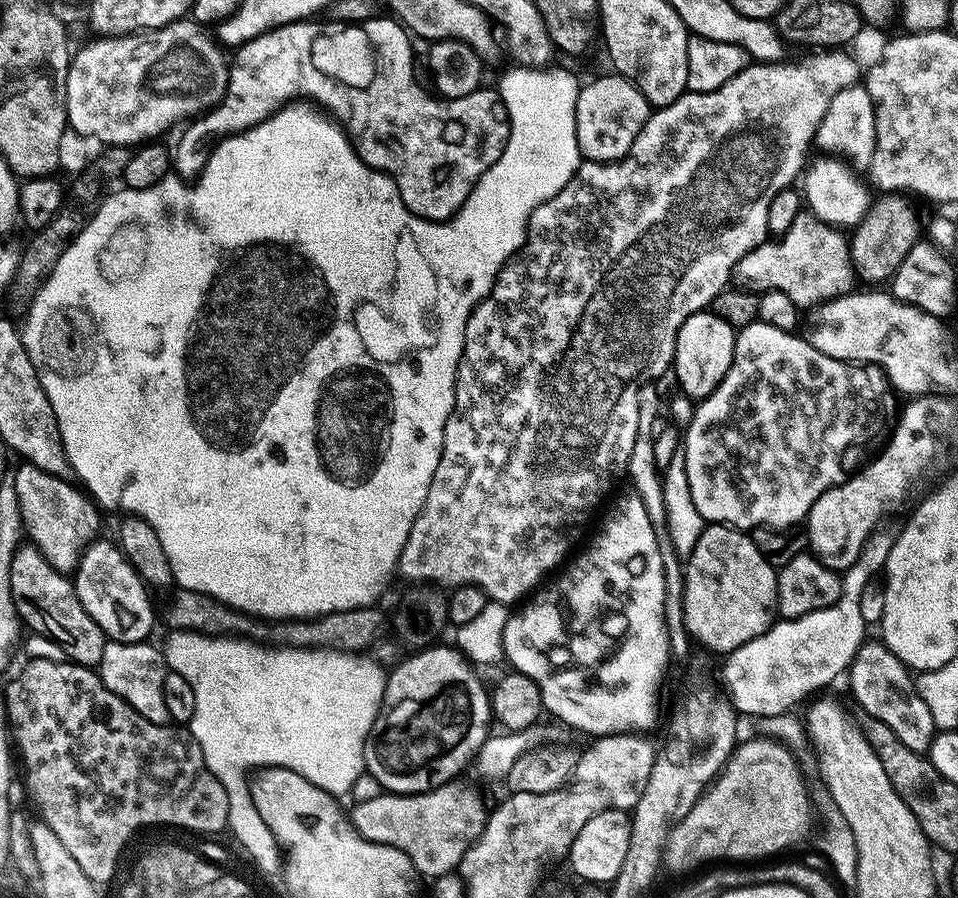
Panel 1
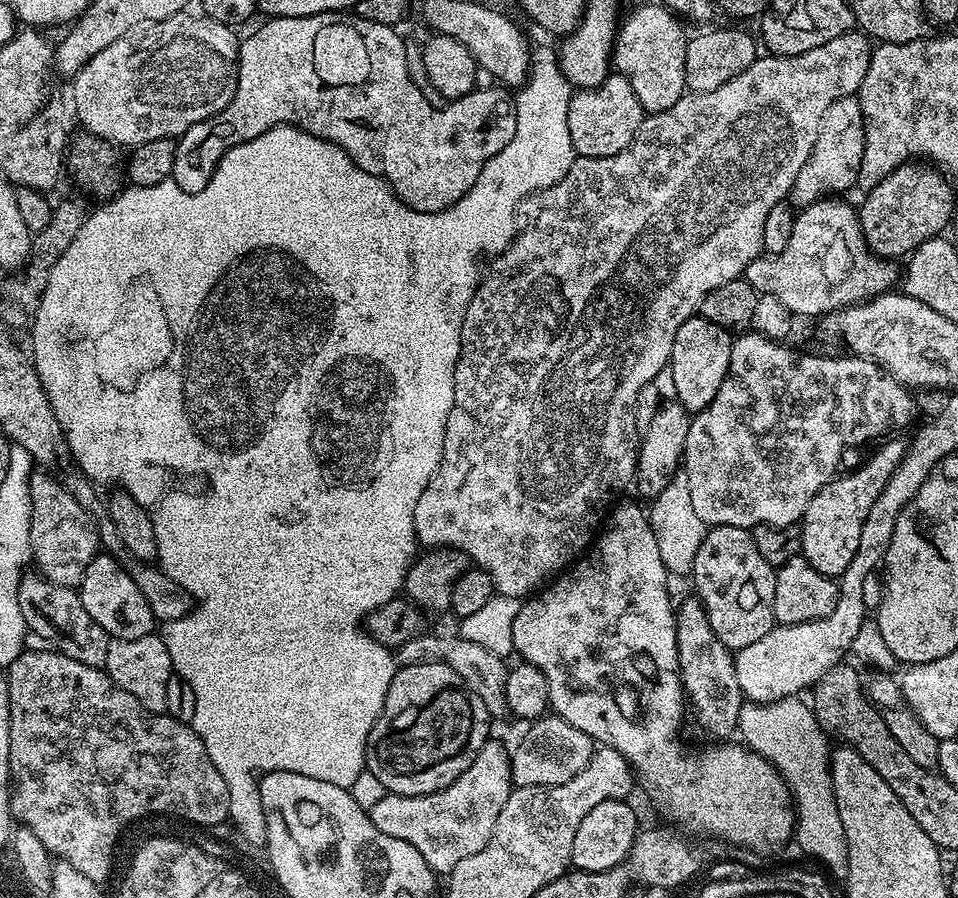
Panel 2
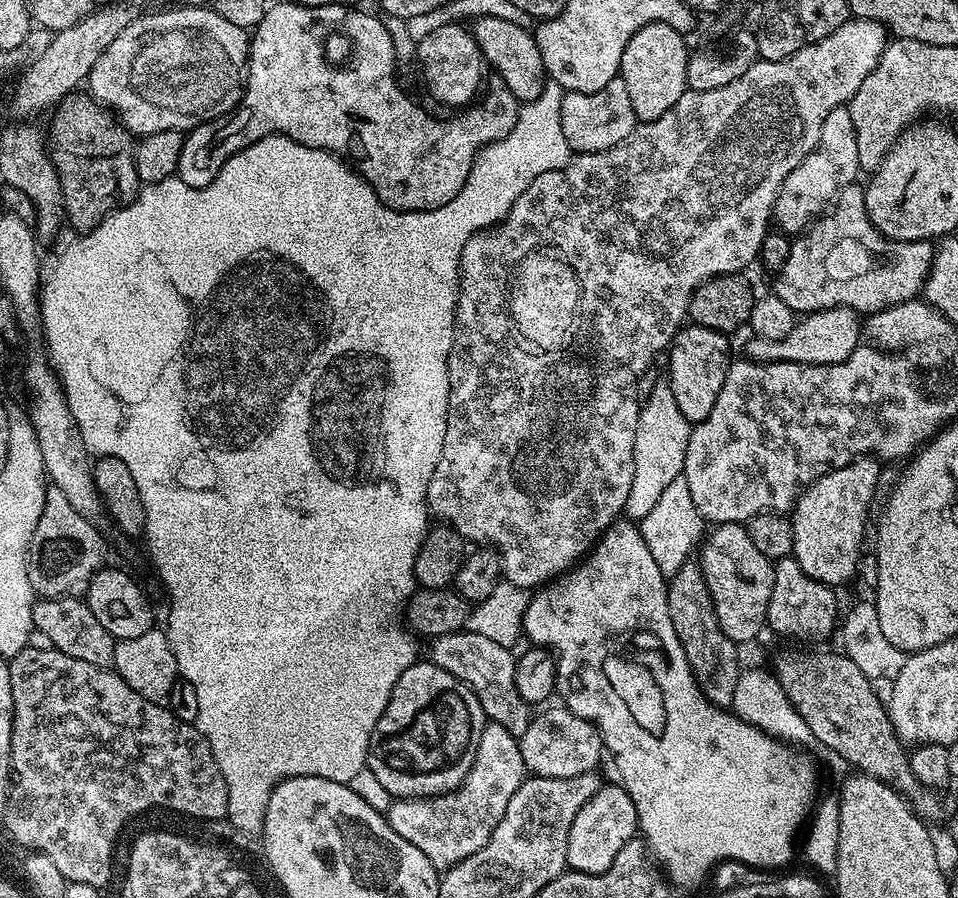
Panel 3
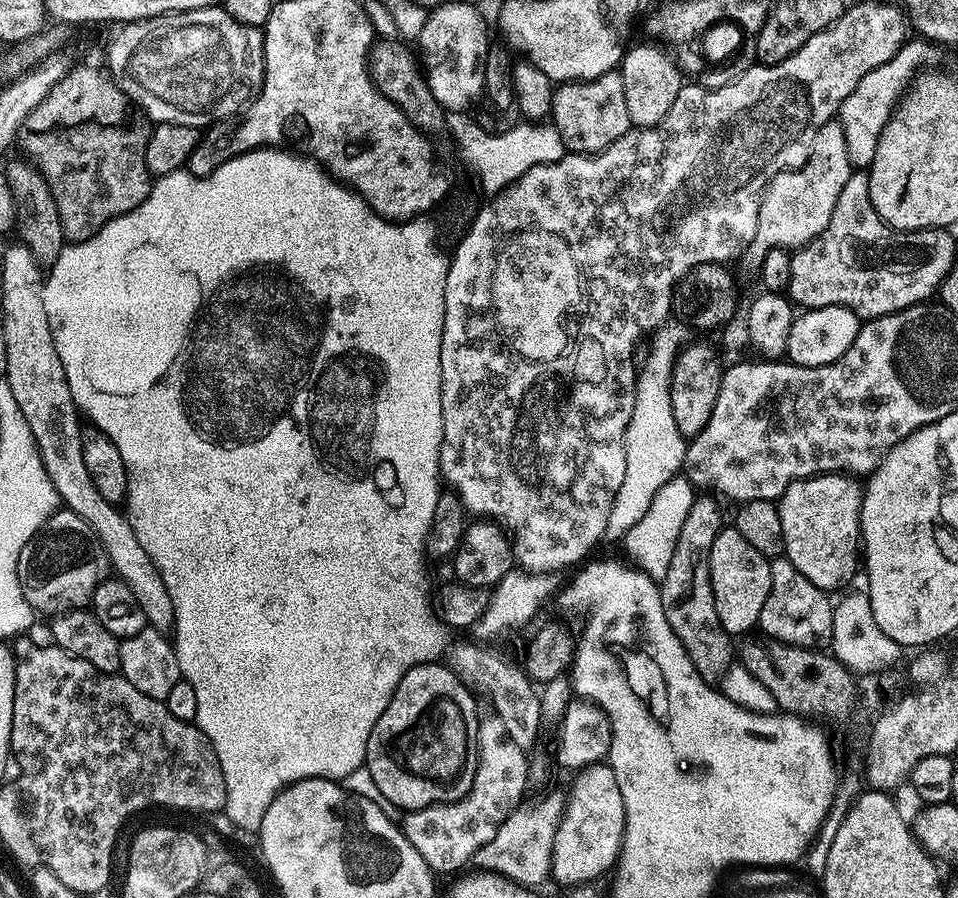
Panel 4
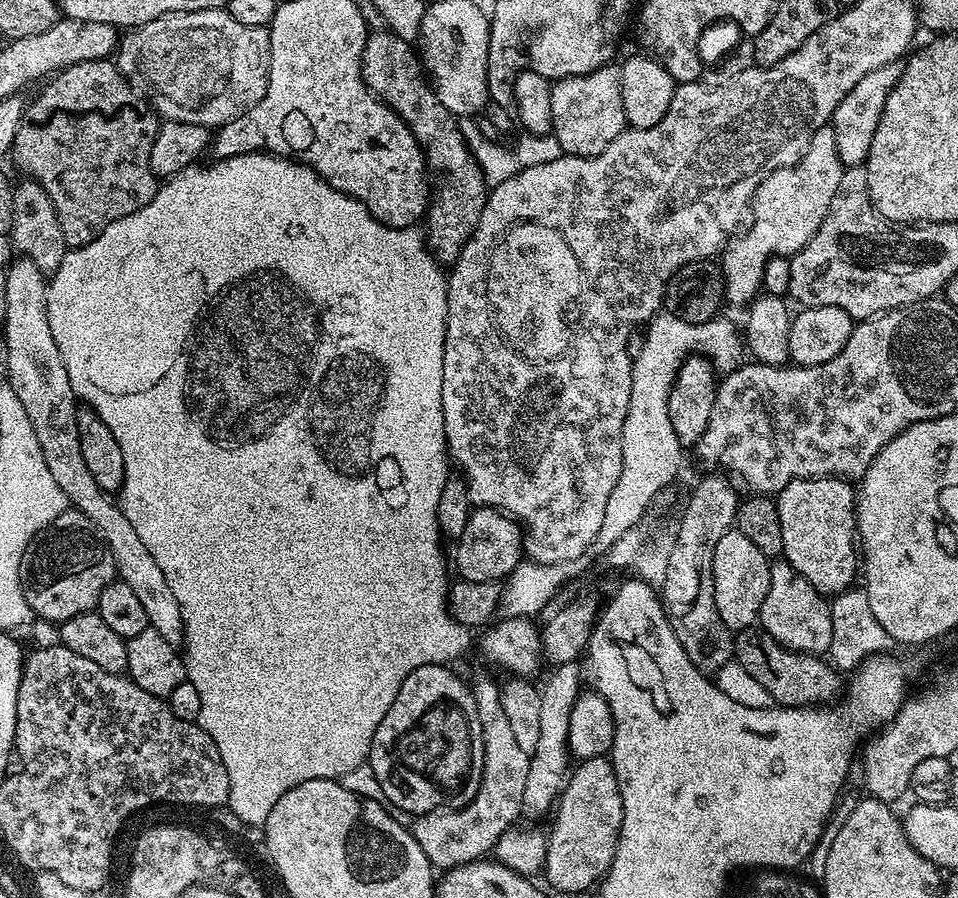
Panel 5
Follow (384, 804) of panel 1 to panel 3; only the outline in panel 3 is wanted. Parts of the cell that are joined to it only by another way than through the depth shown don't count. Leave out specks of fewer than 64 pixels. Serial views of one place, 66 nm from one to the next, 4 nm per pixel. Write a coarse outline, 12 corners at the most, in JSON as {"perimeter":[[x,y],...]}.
{"perimeter":[[485,723],[445,796],[393,799],[394,834],[438,870],[486,846],[525,777],[519,739]]}

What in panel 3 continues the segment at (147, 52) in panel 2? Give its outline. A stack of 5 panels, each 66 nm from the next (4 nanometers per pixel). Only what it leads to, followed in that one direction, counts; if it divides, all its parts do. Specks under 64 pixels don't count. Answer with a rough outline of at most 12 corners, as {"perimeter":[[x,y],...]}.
{"perimeter":[[210,6],[137,15],[86,81],[139,138],[240,104],[250,36]]}

